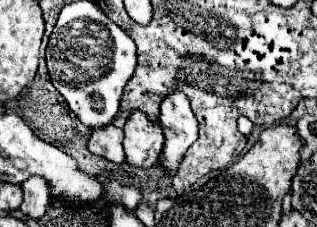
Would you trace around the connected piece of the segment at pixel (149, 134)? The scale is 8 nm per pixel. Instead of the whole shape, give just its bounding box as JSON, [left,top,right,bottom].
[124,111,164,169]

